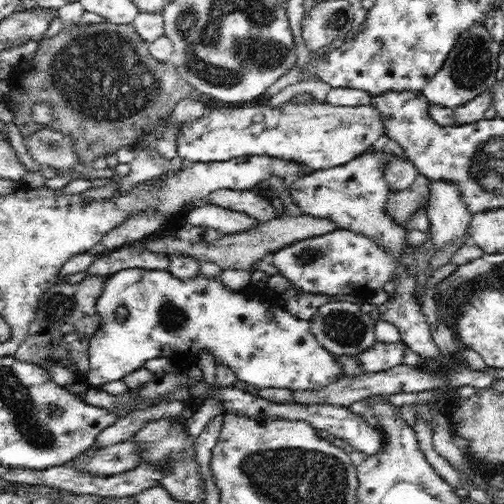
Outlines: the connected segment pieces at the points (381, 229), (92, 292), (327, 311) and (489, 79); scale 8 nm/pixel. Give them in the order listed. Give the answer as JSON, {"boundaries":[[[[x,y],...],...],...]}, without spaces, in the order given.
{"boundaries":[[[[372,152],[349,160],[346,164],[316,169],[308,176],[294,178],[287,181],[288,198],[304,214],[330,217],[334,221],[340,221],[342,228],[374,235],[382,245],[399,251],[407,230],[396,226],[383,212],[386,195],[390,192],[381,173],[384,157],[384,152]]],[[[112,274],[88,275],[81,282],[73,284],[57,282],[52,286],[44,294],[40,308],[38,308],[38,318],[30,326],[28,336],[19,346],[15,356],[24,362],[36,362],[44,368],[52,355],[62,357],[64,361],[68,359],[72,366],[80,371],[77,377],[78,382],[86,382],[85,375],[89,368],[89,344],[100,326],[97,305],[106,284],[112,278]]],[[[336,301],[324,304],[309,319],[311,331],[318,342],[337,357],[354,357],[377,341],[377,319],[362,312],[356,303]]],[[[474,28],[471,32],[462,34],[457,46],[447,57],[443,70],[440,70],[423,88],[423,95],[432,105],[456,110],[466,106],[480,94],[492,91],[498,83],[496,72],[498,72],[500,50],[501,46],[494,43],[490,33],[485,29]]]]}

